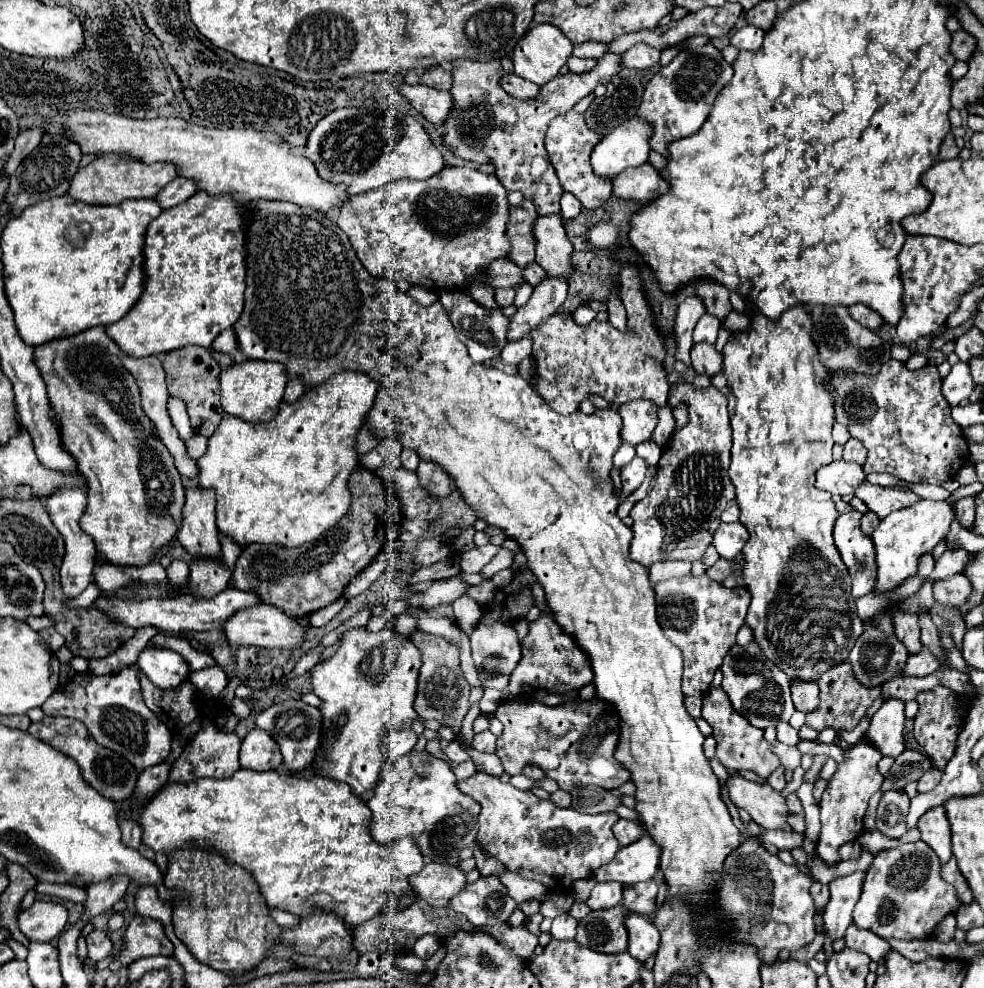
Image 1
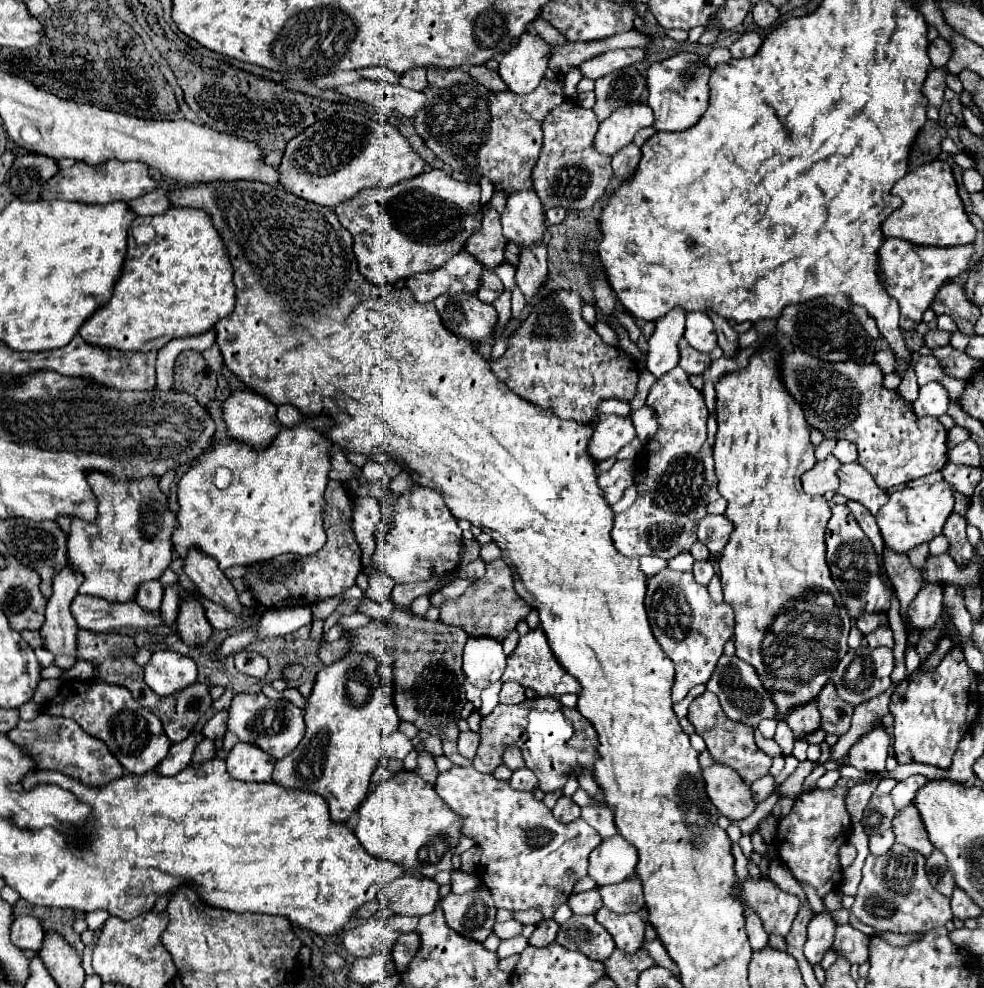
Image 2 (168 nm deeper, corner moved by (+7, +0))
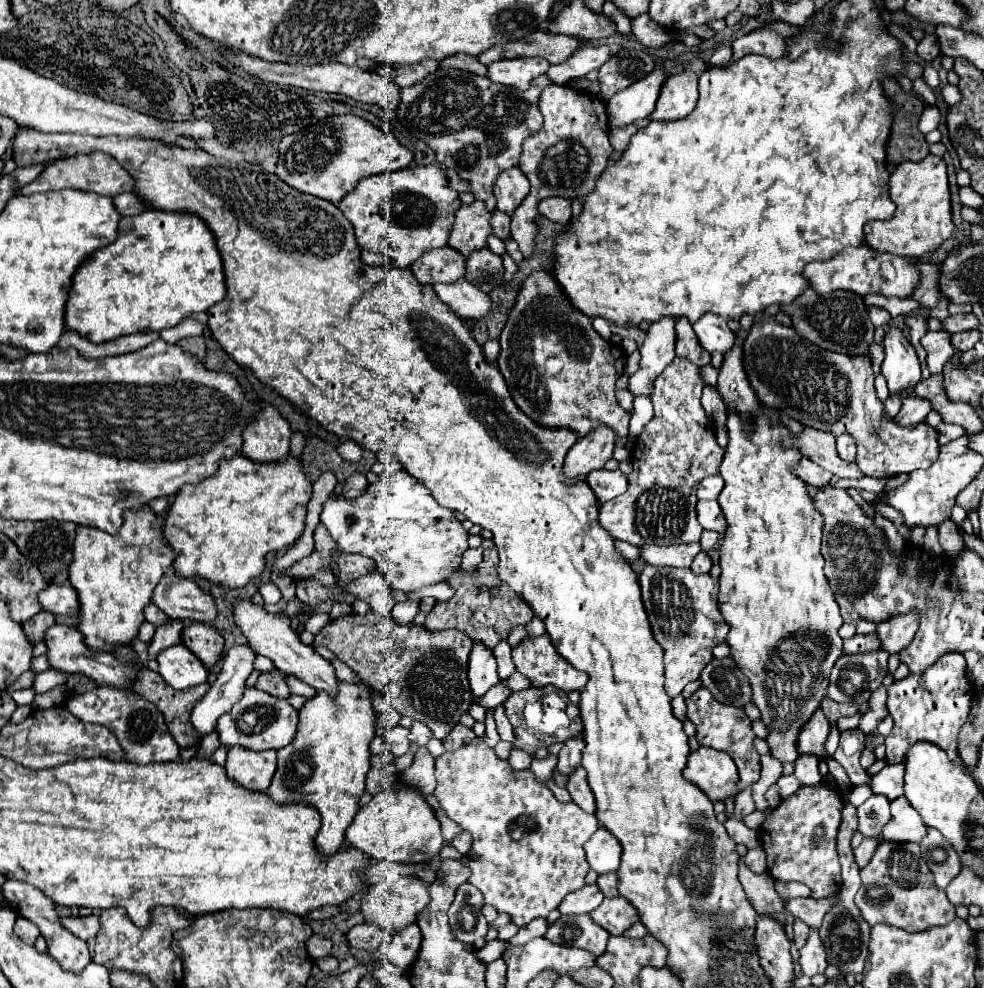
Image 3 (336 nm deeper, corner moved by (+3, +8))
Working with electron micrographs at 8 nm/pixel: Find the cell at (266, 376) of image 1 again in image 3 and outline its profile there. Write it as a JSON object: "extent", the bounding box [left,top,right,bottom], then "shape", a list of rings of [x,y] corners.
{"extent":[242,403,290,461],"shape":[[[260,403],[262,411],[242,431],[242,455],[252,461],[278,461],[290,449],[290,425],[270,403]]]}

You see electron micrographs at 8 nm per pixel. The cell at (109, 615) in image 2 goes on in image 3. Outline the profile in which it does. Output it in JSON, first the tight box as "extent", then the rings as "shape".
{"extent":[38,585,80,617],"shape":[[[50,585],[38,595],[44,611],[54,615],[70,615],[76,617],[80,613],[80,601],[72,585]]]}

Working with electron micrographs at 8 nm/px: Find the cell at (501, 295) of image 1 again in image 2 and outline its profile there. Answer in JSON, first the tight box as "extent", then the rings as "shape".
{"extent":[476,269,504,303],"shape":[[[490,269],[482,271],[482,283],[480,283],[478,291],[476,291],[476,297],[478,297],[480,301],[484,301],[484,303],[494,303],[494,301],[500,297],[502,291],[504,291],[504,285],[502,285],[502,281],[496,277],[496,273],[490,271]]]}

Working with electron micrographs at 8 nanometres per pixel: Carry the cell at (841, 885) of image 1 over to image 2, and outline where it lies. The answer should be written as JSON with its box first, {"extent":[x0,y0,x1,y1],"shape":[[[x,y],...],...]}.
{"extent":[804,915,836,965],"shape":[[[814,915],[808,923],[808,939],[804,943],[804,957],[810,965],[818,965],[834,941],[836,921],[830,915]]]}

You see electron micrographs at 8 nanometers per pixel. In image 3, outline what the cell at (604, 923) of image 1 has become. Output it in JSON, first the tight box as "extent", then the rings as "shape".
{"extent":[546,915,610,955],"shape":[[[562,915],[550,925],[546,937],[566,947],[580,947],[592,951],[594,955],[602,955],[610,933],[596,925],[590,915]]]}

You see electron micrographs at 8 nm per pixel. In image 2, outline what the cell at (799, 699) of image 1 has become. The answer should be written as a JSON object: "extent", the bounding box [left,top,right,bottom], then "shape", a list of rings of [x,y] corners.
{"extent":[784,703,820,741],"shape":[[[806,703],[802,707],[796,707],[794,711],[790,711],[784,719],[788,723],[788,727],[792,729],[794,733],[794,741],[800,741],[802,737],[818,731],[818,723],[820,723],[820,713],[818,713],[818,707],[816,703]]]}

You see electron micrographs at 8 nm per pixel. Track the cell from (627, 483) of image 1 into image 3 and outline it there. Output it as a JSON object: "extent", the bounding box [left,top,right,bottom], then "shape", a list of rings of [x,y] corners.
{"extent":[588,469,628,503],"shape":[[[608,469],[590,471],[588,485],[592,487],[592,491],[596,491],[594,495],[600,503],[606,503],[606,501],[628,491],[628,479],[620,469],[616,469],[616,471],[608,471]]]}

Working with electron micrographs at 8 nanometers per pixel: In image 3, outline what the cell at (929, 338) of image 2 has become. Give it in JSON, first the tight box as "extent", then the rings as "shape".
{"extent":[906,313,928,362],"shape":[[[912,313],[906,319],[906,325],[910,327],[910,343],[914,345],[919,361],[923,362],[927,354],[920,344],[920,339],[928,333],[928,319],[924,315],[920,315],[920,313]]]}

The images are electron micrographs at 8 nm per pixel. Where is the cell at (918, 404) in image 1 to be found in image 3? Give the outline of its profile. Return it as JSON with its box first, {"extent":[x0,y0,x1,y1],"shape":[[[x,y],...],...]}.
{"extent":[744,317,940,479],"shape":[[[758,317],[744,339],[744,367],[760,403],[780,409],[784,415],[806,427],[828,431],[836,437],[842,433],[852,435],[857,445],[856,464],[865,476],[888,479],[900,473],[928,469],[940,457],[940,433],[934,427],[924,421],[916,425],[902,425],[896,419],[886,419],[884,401],[876,395],[872,361],[868,355],[842,355],[820,349],[818,345],[802,339],[792,327],[776,323],[774,317]]]}

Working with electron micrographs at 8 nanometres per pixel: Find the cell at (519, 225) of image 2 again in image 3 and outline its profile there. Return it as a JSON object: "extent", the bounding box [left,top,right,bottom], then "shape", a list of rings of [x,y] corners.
{"extent":[494,167,530,217],"shape":[[[518,167],[508,169],[498,177],[496,187],[494,187],[494,195],[498,199],[496,209],[512,217],[528,193],[530,193],[530,183],[526,175]]]}

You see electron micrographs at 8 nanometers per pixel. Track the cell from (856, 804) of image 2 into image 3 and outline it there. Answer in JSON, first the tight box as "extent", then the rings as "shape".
{"extent":[848,785,872,808],"shape":[[[856,785],[856,787],[852,787],[852,789],[848,791],[849,801],[856,808],[871,796],[872,791],[870,791],[870,787],[868,785]]]}

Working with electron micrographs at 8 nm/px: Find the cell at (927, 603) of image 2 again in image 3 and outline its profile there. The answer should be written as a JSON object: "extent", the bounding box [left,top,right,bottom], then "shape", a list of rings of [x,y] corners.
{"extent":[876,609,920,653],"shape":[[[912,609],[908,615],[894,615],[882,621],[876,629],[878,637],[882,639],[882,649],[900,653],[914,639],[918,625],[920,625],[920,613],[916,609]]]}

